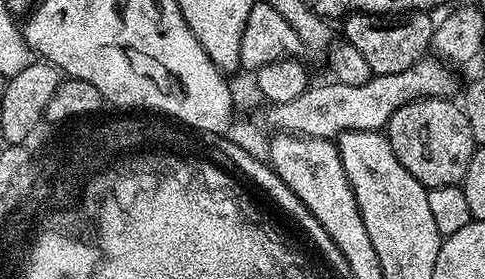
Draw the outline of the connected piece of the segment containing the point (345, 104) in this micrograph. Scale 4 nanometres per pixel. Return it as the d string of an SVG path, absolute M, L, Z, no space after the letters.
M422 58L399 74L373 74L361 86L347 86L336 82L314 83L292 102L266 107L265 120L274 131L321 139L332 139L342 132L380 131L388 125L391 114L395 114L395 110L407 102L436 96L449 98L454 95L453 91L457 88L457 76L452 72L454 69L440 59L429 59Z

